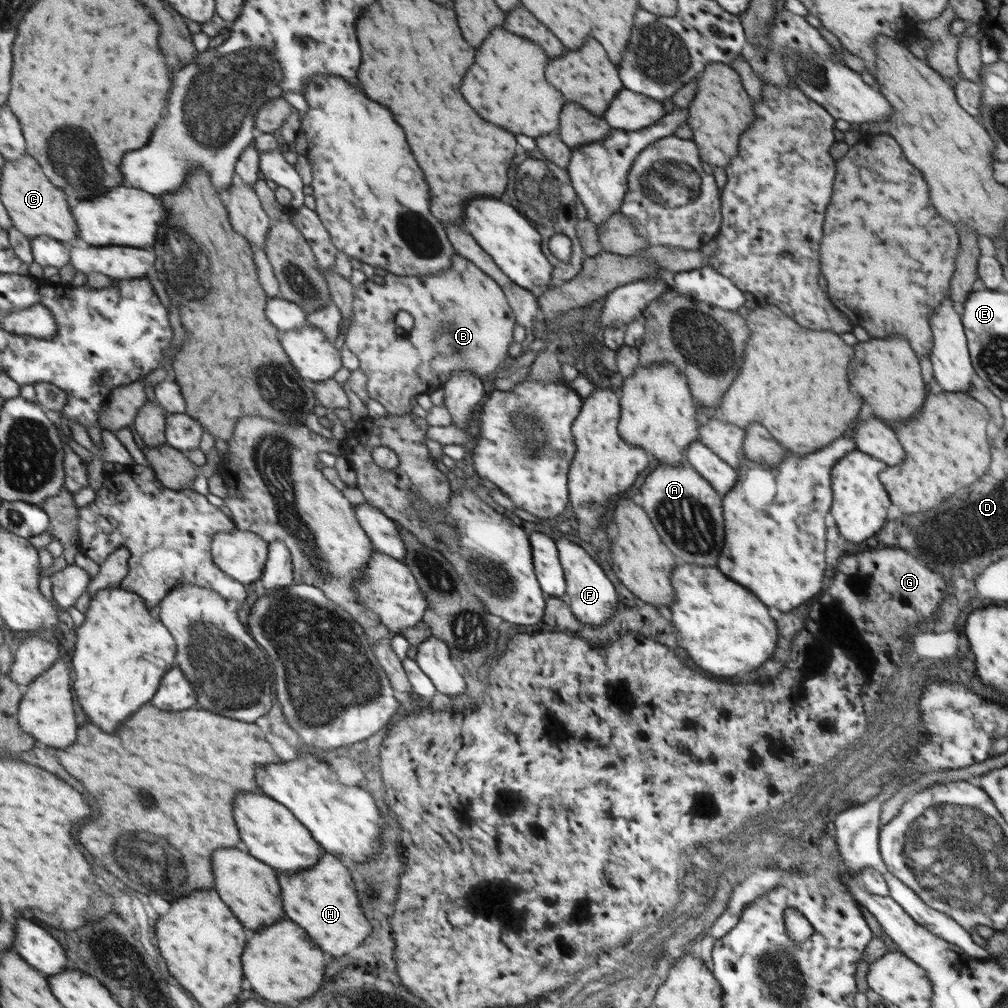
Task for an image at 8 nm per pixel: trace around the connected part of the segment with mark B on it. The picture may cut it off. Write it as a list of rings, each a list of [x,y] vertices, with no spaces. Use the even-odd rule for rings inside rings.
[[[455,254],[455,264],[447,272],[430,275],[399,276],[387,272],[382,284],[366,280],[354,288],[351,323],[345,343],[359,360],[366,376],[366,391],[387,413],[403,416],[410,412],[409,398],[431,394],[443,388],[455,371],[469,371],[480,379],[499,372],[511,344],[513,314],[505,302],[502,287],[475,268],[469,260]]]

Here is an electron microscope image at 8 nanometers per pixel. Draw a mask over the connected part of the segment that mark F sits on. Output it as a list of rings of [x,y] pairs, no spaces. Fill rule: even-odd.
[[[557,538],[555,544],[559,544],[559,561],[566,575],[565,598],[571,608],[570,611],[581,624],[601,624],[615,612],[613,608],[617,608],[617,593],[613,590],[611,582],[605,578],[595,560],[583,552],[583,548],[571,544],[565,538]]]

